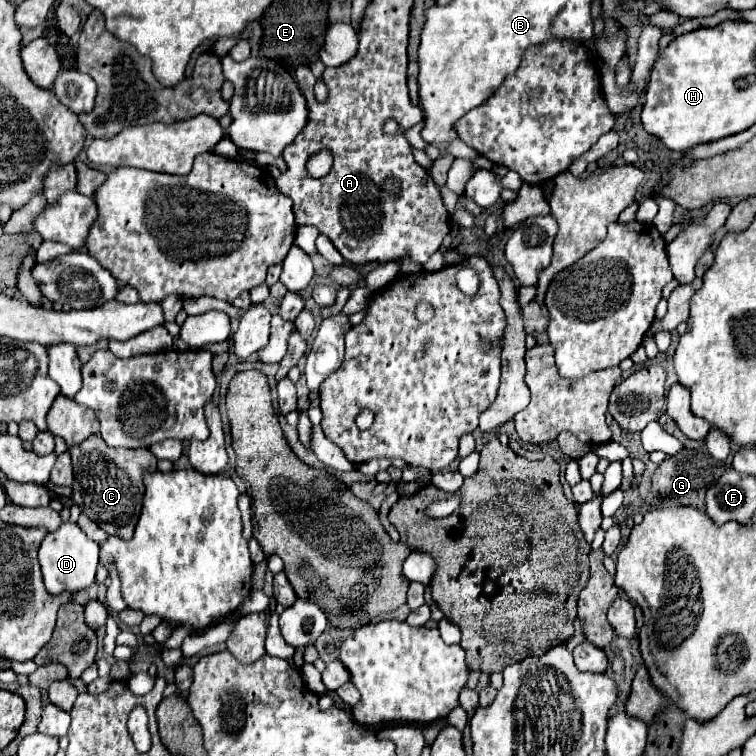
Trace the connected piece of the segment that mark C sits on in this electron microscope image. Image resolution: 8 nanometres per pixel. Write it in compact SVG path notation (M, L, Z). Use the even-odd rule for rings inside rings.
M101 436L87 438L83 444L71 448L69 454L75 472L73 502L107 534L117 534L123 540L133 538L143 502L143 474L157 464L157 458L147 448L109 448Z

